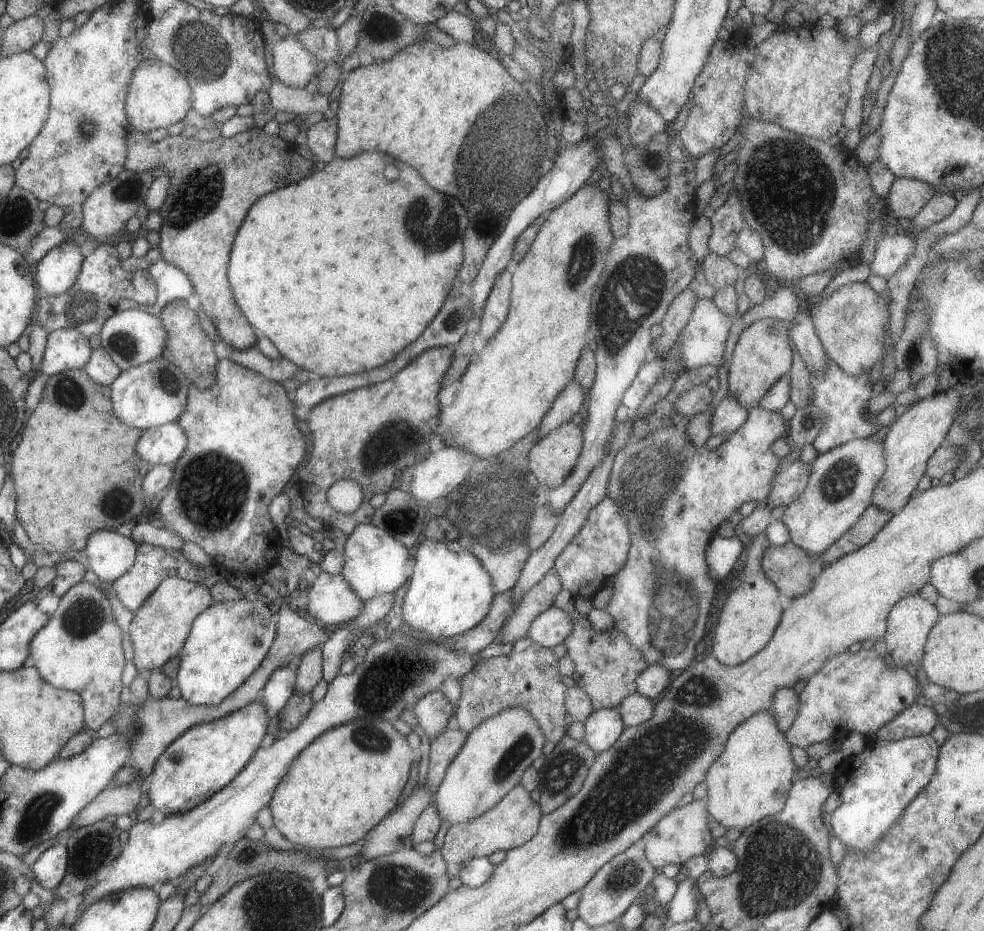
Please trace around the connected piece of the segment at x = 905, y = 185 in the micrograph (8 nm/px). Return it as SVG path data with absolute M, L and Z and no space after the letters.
M896 177L885 198L886 206L894 218L911 220L933 195L934 190L926 182Z

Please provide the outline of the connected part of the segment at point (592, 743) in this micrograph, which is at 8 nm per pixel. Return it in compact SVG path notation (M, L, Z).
M616 708L594 710L583 722L583 742L594 754L607 750L625 728Z

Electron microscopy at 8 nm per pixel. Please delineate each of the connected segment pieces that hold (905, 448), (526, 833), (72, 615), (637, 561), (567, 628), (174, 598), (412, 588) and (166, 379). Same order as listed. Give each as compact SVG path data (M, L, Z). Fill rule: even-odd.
M954 389L937 391L931 396L917 400L894 419L882 440L886 467L883 476L874 488L871 505L893 514L899 512L907 504L911 496L916 493L919 479L926 471L927 459L937 450L937 447L943 444L946 432L954 421L959 401L960 395Z
M519 784L515 785L493 808L477 818L450 825L439 848L446 862L447 874L458 876L460 866L473 857L487 857L495 850L508 851L527 842L538 829L542 817L538 802L534 802L529 793Z
M79 581L60 596L57 608L49 615L45 626L33 635L30 640L29 656L24 662L25 667L36 668L41 678L51 686L79 694L83 700L84 726L93 734L103 722L106 722L105 720L118 712L121 704L119 702L119 691L122 686L121 670L126 662L121 649L123 637L116 621L105 593L87 581Z
M759 406L751 407L747 413L745 422L731 432L731 434L728 434L725 441L711 451L707 451L703 447L697 448L684 437L684 428L681 427L686 422L683 421L678 426L661 427L642 439L627 442L625 446L621 447L614 454L606 496L615 499L615 502L620 506L626 518L630 534L630 545L624 565L613 576L613 582L611 582L612 595L604 610L611 616L614 622L613 628L625 633L627 640L642 652L642 657L648 662L648 666L658 664L669 669L674 674L685 670L691 665L691 660L693 660L695 654L695 645L703 636L705 622L709 620L710 616L709 610L711 610L711 606L716 601L717 594L715 594L715 590L719 588L719 585L714 580L711 580L711 577L708 575L705 562L706 548L709 541L716 533L718 524L728 516L731 516L731 513L737 510L745 501L754 500L756 503L761 503L767 498L771 490L773 477L779 466L779 459L773 454L770 446L774 440L786 434L787 421L781 417L779 411L768 411Z
M549 607L534 618L525 637L542 647L553 648L561 644L572 631L572 618L564 610Z
M165 577L138 608L129 625L129 639L134 654L133 664L138 672L148 673L160 668L180 653L188 637L193 619L213 604L208 588L179 577Z
M463 538L457 541L438 541L433 539L421 540L412 560L409 572L407 590L402 598L402 619L411 633L435 640L439 636L463 634L481 622L489 612L494 586L489 573L483 568L481 561Z
M162 356L122 370L109 385L113 412L123 424L142 431L176 422L186 407L189 383L180 368Z

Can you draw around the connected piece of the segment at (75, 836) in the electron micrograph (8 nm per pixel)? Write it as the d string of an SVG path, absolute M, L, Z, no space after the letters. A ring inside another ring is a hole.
M112 819L95 821L90 825L75 829L65 840L68 852L67 872L61 882L53 889L55 899L67 900L70 896L79 896L84 890L97 883L97 872L103 866L111 865L120 853L119 833L121 830Z

